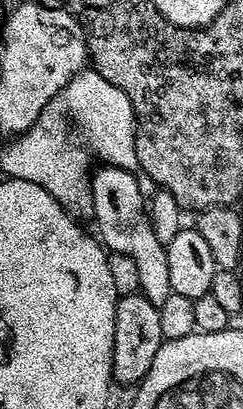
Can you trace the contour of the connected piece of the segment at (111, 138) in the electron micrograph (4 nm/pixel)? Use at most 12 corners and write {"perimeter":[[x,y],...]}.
{"perimeter":[[96,70],[63,93],[81,136],[113,166],[136,161],[135,115]]}

